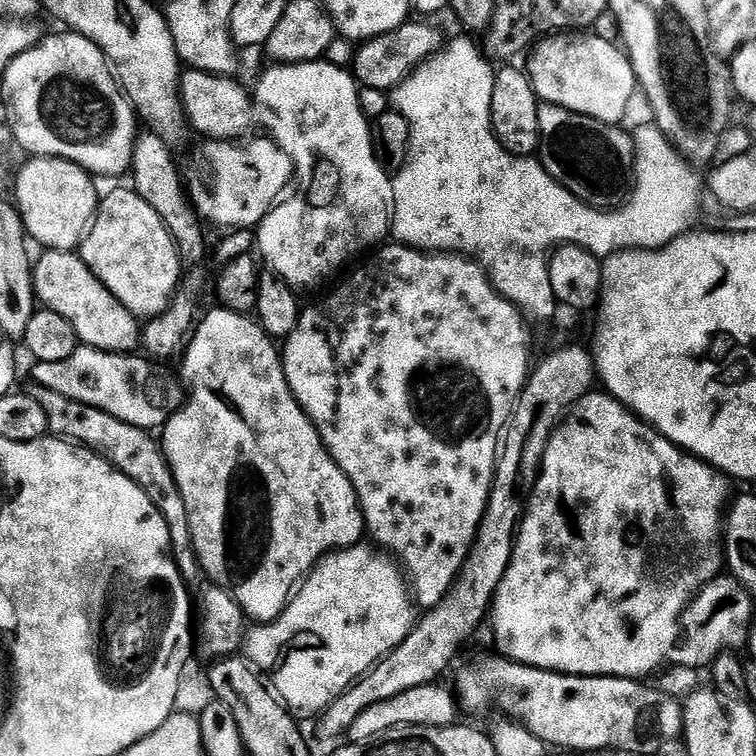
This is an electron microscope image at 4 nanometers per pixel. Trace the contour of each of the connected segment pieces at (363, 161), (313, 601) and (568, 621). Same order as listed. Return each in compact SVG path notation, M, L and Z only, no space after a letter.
M319 59L305 64L273 63L268 66L272 68L261 74L260 81L256 84L256 96L254 92L255 103L259 107L261 104L272 115L268 120L268 128L272 131L269 132L271 139L282 150L286 150L286 154L290 154L295 175L308 176L308 181L296 193L293 191L277 203L254 232L255 247L258 252L260 248L268 263L267 267L293 290L312 288L315 284L330 279L339 270L339 262L328 260L327 254L316 248L316 244L324 244L327 240L334 239L336 232L340 232L340 256L348 260L351 256L358 255L360 248L375 249L385 239L383 236L389 235L392 227L392 176L378 155L373 125L360 104L361 89L358 81L349 69L347 72L336 64L324 63L328 62Z
M364 542L327 553L299 585L296 599L288 601L284 613L277 620L261 623L247 633L247 659L267 677L276 695L293 713L323 712L412 632L414 600L405 573L395 559L381 555L367 548Z
M593 390L585 394L572 405L548 439L539 473L535 483L531 485L526 511L512 545L510 566L504 571L502 582L496 587L496 595L492 597L490 624L492 620L492 632L504 650L503 655L518 664L574 676L618 676L639 681L641 678L648 678L644 676L651 672L658 671L663 666L664 659L667 661L672 650L677 647L678 621L688 605L701 588L721 575L725 567L722 533L726 523L726 505L733 495L728 484L731 484L729 477L714 470L705 460L699 460L692 453L670 442L615 396L604 390Z

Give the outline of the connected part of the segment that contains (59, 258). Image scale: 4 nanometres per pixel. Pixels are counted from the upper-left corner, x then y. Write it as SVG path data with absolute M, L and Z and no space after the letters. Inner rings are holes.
M75 251L43 253L44 257L34 264L36 299L47 311L62 314L76 331L81 345L100 351L135 353L142 344L142 324L138 317L101 282L99 276L86 266L86 262Z

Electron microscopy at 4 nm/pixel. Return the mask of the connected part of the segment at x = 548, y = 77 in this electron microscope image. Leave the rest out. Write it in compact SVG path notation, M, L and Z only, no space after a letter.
M580 34L577 40L564 44L564 36L544 38L531 49L526 71L532 79L537 97L546 104L561 104L566 110L619 125L628 112L632 95L638 92L638 81L627 55L615 43L593 34Z

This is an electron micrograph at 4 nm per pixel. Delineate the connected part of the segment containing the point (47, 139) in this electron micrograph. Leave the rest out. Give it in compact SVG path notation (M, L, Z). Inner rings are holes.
M64 30L61 36L45 35L35 48L28 49L21 56L13 58L8 69L2 73L2 80L4 80L4 96L8 99L8 116L12 119L10 131L17 145L20 143L26 151L32 152L28 154L33 157L54 156L58 160L69 160L96 178L101 178L100 176L120 176L124 171L127 173L131 169L132 155L136 149L138 135L138 127L136 128L136 124L138 125L137 112L131 101L125 96L124 90L120 87L113 73L113 67L109 64L107 57L104 56L103 50L94 42L88 41L84 36L80 36L71 30Z

